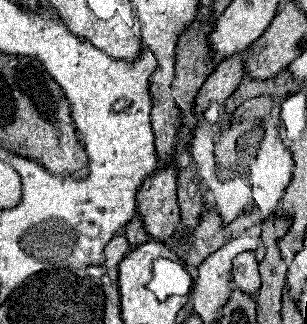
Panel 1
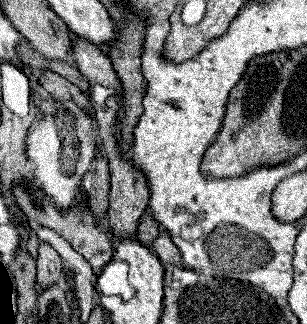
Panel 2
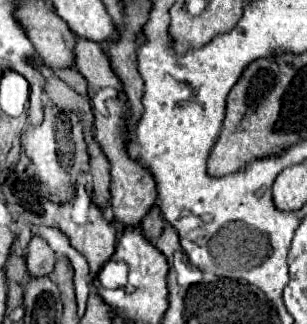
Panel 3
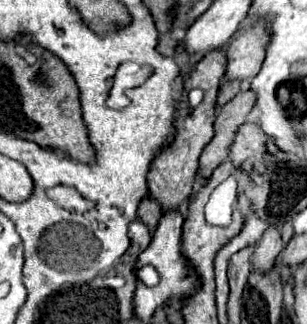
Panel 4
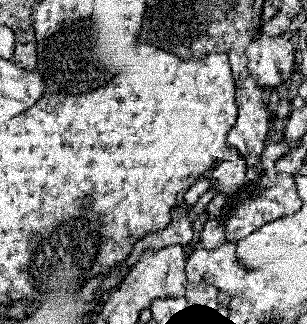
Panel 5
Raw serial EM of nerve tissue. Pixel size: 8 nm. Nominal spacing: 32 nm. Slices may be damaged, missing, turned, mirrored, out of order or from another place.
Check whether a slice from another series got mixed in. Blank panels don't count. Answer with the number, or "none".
5

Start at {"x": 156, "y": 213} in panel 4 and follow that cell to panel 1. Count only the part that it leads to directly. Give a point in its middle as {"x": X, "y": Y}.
{"x": 134, "y": 232}

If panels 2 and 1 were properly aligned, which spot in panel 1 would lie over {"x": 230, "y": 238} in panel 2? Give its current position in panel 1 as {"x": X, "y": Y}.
{"x": 55, "y": 231}

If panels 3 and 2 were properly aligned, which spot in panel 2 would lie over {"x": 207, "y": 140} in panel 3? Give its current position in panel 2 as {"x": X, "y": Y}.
{"x": 206, "y": 138}

